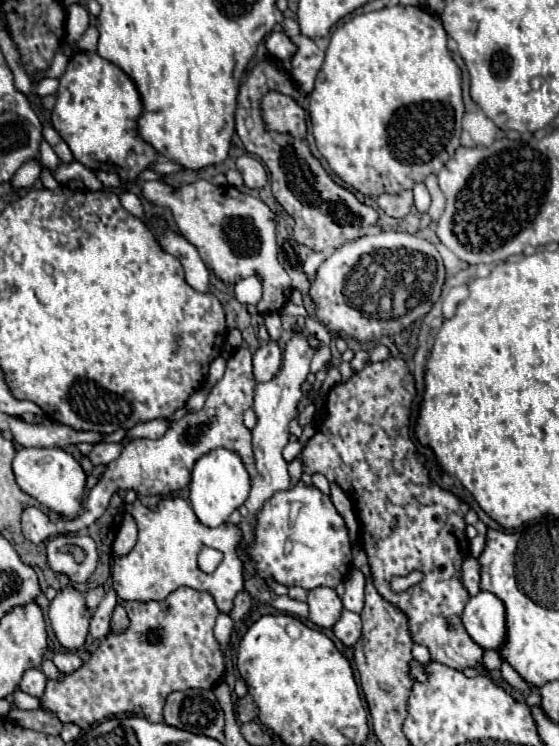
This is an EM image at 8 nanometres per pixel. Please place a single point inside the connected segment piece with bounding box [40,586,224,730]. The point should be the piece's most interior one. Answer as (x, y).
(169, 645)

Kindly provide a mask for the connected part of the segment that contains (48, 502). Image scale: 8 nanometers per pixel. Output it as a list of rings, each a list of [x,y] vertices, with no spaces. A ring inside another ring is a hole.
[[[20,448],[16,450],[14,462],[14,476],[18,486],[36,498],[46,508],[58,512],[60,516],[74,518],[82,508],[84,486],[86,486],[86,472],[82,470],[80,462],[62,448]]]

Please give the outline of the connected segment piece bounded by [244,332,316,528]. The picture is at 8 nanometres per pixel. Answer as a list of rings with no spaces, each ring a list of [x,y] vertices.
[[[296,332],[292,336],[292,340],[286,344],[284,348],[284,360],[282,360],[282,368],[280,374],[274,376],[270,382],[266,384],[258,384],[254,388],[254,412],[258,416],[258,422],[252,430],[252,448],[254,448],[254,458],[256,458],[256,476],[252,478],[252,490],[250,496],[246,500],[246,508],[248,508],[248,518],[250,518],[250,526],[256,528],[256,516],[262,510],[264,502],[268,498],[272,498],[276,492],[288,490],[290,488],[290,476],[286,470],[286,460],[282,458],[282,450],[288,444],[288,424],[292,418],[298,416],[296,404],[302,398],[302,382],[306,380],[308,372],[310,372],[310,360],[314,356],[314,348],[310,348],[306,334]]]

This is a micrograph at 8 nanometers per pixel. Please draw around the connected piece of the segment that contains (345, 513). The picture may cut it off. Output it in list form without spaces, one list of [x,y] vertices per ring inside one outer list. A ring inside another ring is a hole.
[[[332,484],[330,488],[332,488],[332,502],[334,502],[334,506],[336,506],[338,514],[344,518],[346,528],[348,528],[348,536],[350,536],[352,546],[354,546],[354,544],[356,544],[356,540],[358,540],[358,520],[356,520],[354,506],[352,506],[352,502],[350,502],[348,494],[344,494],[336,484]]]

